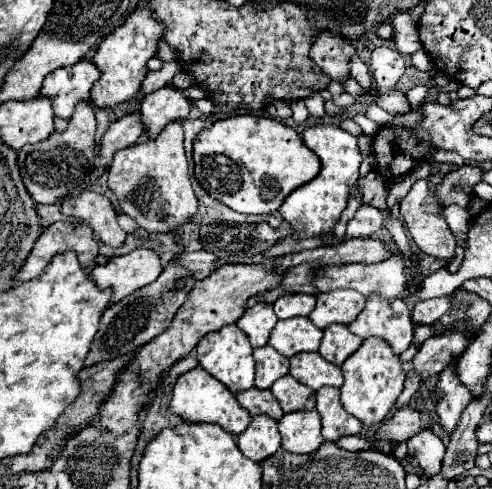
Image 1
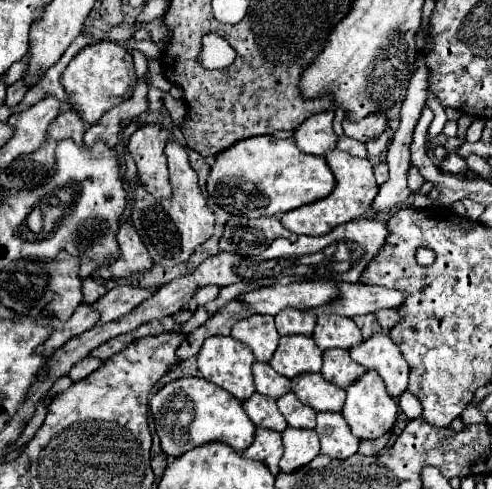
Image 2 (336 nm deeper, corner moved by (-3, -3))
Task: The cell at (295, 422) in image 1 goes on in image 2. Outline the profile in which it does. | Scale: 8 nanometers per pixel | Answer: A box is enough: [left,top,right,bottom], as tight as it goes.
[279,427,319,473]

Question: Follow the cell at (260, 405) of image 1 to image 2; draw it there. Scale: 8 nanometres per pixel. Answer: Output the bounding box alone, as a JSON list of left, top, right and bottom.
[243,393,287,431]

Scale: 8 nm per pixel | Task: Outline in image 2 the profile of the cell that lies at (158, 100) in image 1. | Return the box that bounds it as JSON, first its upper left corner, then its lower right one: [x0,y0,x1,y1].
[129,127,171,199]

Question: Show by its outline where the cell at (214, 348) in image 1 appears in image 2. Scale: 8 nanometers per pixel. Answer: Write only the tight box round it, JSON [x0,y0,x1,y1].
[197,337,255,401]

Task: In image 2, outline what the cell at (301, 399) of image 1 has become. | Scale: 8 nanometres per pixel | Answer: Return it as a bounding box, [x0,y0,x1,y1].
[277,393,315,429]

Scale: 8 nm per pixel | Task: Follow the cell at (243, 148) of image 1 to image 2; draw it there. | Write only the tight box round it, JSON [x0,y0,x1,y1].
[207,135,335,217]

